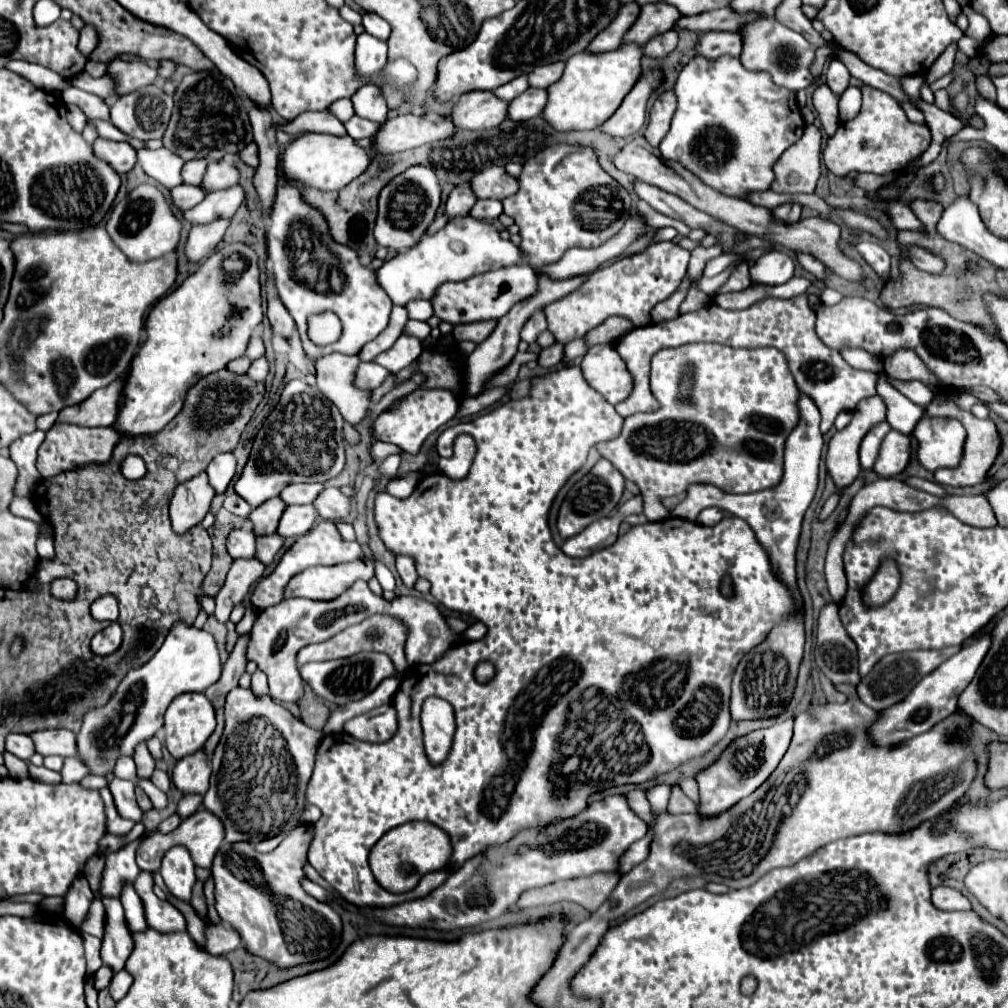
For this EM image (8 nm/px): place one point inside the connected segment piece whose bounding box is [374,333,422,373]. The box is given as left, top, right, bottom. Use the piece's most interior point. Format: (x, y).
(406, 349)

